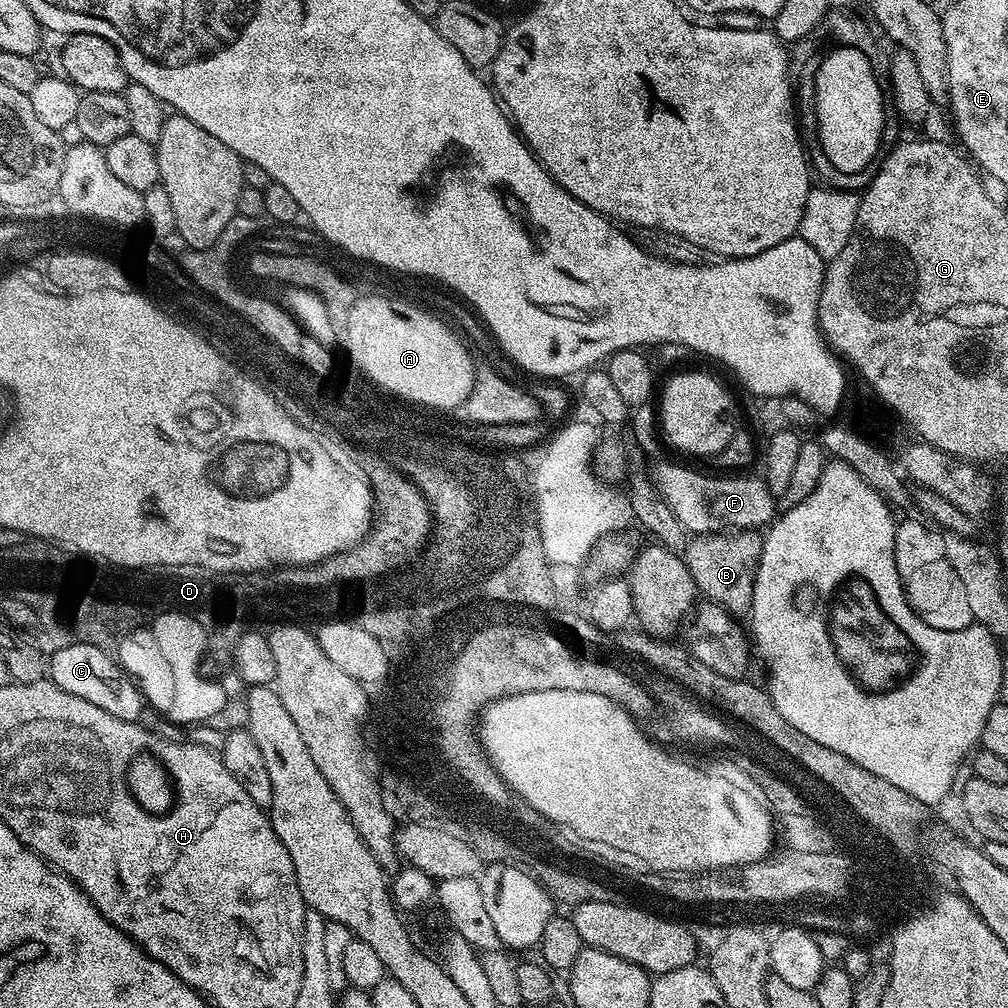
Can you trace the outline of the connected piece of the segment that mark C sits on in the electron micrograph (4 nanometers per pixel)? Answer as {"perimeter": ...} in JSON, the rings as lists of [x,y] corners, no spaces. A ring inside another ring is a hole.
{"perimeter":[[[77,642],[52,654],[50,679],[66,690],[66,694],[78,694],[78,698],[86,698],[86,702],[102,706],[102,710],[106,710],[106,714],[114,714],[114,718],[139,721],[140,712],[146,707],[146,701],[132,677],[109,653],[94,645]]]}

